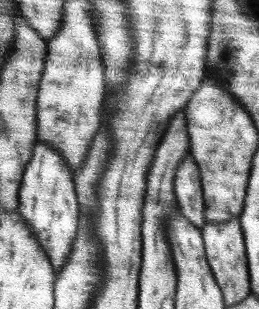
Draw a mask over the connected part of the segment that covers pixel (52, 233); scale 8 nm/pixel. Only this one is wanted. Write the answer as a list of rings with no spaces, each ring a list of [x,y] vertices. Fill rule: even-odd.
[[[38,141],[35,156],[26,172],[20,197],[20,209],[27,225],[41,240],[53,260],[58,275],[69,264],[78,240],[82,218],[76,179],[65,155],[45,141]]]

